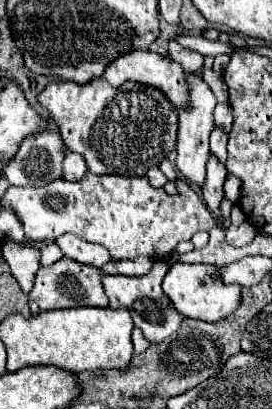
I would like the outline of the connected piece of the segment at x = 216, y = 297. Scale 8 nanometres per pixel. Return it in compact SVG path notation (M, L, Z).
M173 264L163 278L163 292L183 316L205 322L219 322L219 318L231 316L241 304L241 286L225 284L213 264Z

